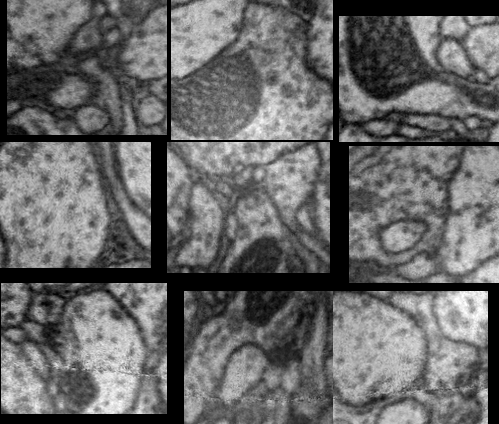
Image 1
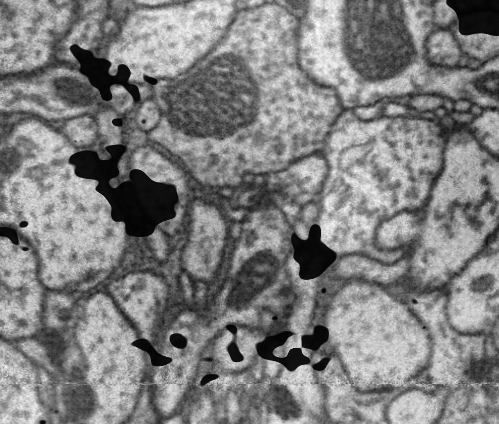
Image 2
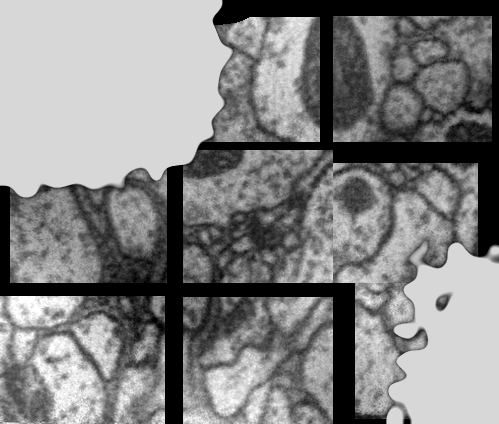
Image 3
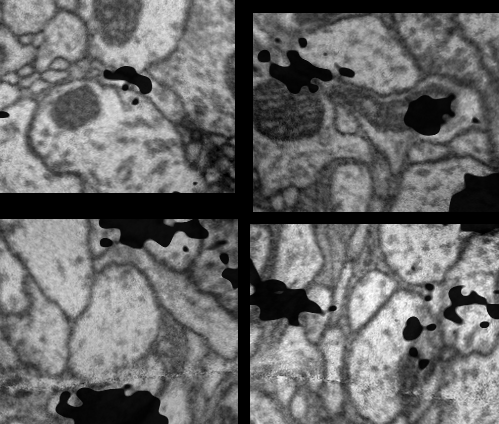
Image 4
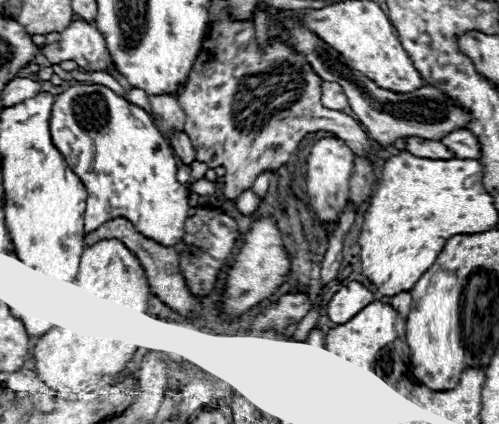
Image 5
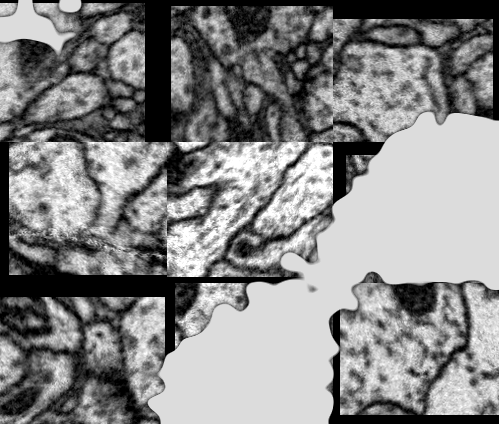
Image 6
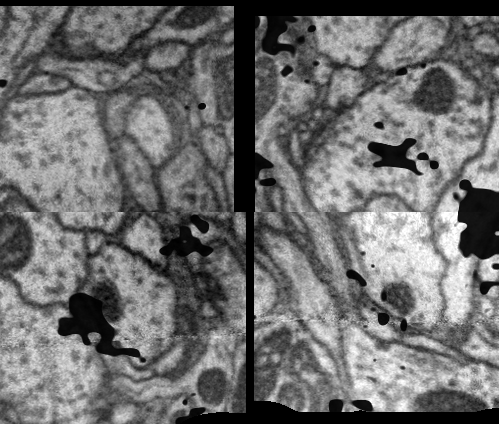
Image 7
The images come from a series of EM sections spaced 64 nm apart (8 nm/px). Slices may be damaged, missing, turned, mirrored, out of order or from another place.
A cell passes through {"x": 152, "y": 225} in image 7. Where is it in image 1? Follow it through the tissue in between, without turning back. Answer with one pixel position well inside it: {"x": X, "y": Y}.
{"x": 150, "y": 292}

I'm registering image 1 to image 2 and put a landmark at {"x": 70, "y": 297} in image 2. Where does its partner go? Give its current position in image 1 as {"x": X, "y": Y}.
{"x": 63, "y": 294}

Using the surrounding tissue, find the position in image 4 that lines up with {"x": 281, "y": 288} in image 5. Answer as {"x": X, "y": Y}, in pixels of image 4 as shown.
{"x": 307, "y": 284}

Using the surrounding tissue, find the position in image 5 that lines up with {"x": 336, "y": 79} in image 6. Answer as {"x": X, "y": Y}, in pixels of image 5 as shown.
{"x": 484, "y": 195}

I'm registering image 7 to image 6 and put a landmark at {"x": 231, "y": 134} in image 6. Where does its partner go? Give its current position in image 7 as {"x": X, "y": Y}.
{"x": 210, "y": 196}

